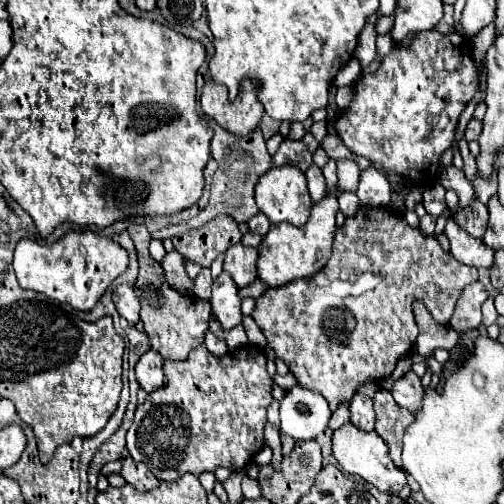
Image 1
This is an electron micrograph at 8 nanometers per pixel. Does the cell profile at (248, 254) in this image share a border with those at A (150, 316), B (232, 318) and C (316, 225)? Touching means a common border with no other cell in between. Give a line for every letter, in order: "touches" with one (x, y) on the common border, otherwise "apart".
A: apart
B: touches (231, 278)
C: touches (256, 263)

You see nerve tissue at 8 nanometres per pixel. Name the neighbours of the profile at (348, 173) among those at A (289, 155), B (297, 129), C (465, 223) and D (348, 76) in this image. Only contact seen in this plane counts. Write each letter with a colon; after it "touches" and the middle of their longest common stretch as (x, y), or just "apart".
A: apart
B: apart
C: apart
D: apart

